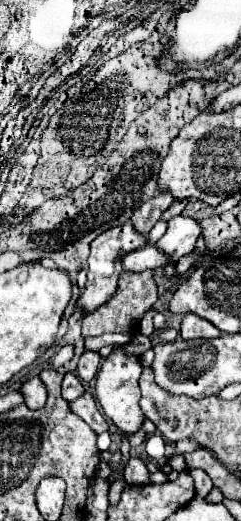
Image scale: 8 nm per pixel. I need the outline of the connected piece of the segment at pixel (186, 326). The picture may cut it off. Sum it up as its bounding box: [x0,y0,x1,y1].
[179,315,221,341]

